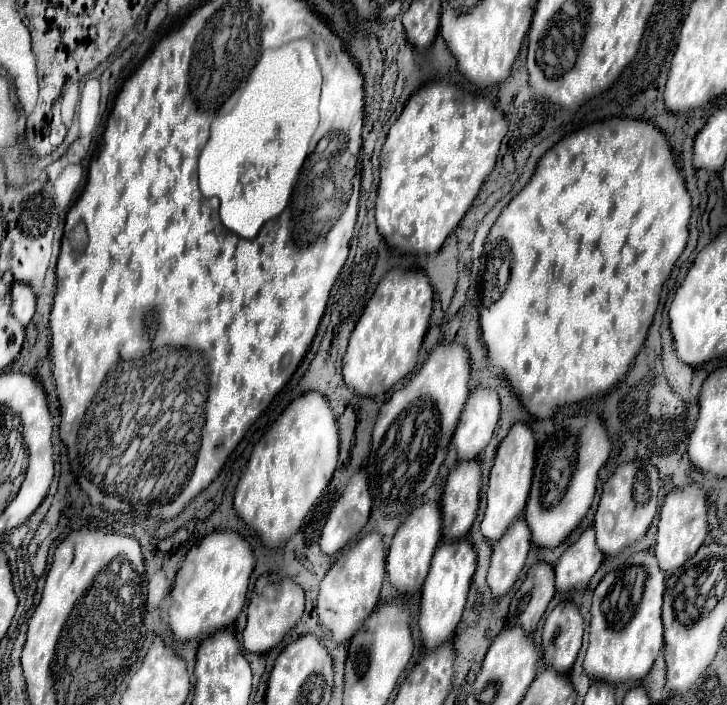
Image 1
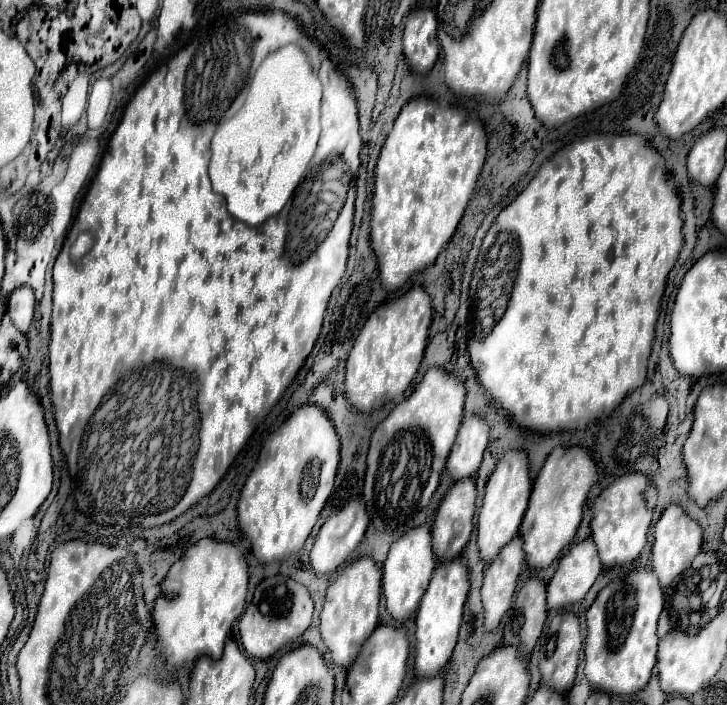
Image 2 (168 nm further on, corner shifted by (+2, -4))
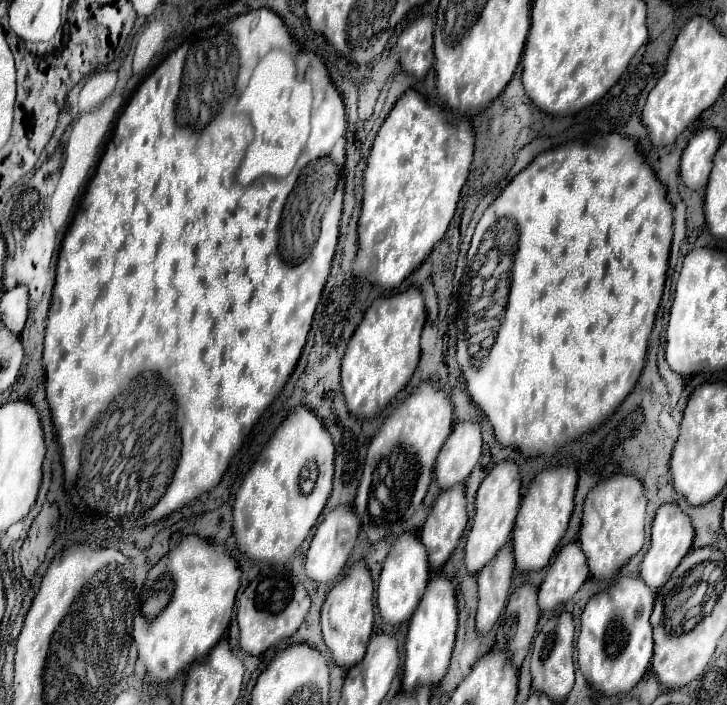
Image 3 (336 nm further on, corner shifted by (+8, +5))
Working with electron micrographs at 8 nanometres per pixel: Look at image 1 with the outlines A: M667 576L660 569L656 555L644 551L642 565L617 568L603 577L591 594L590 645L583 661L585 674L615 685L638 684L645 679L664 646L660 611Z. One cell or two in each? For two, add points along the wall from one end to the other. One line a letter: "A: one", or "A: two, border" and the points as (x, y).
A: one

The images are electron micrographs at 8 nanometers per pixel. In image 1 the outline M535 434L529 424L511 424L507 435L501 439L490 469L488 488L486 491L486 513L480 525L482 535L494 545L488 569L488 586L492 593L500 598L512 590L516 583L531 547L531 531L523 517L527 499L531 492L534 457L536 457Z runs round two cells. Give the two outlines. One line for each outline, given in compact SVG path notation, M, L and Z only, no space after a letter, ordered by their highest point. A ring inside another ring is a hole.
M511 424L507 435L501 439L495 453L494 462L490 469L488 488L486 491L486 513L480 525L480 532L491 544L498 542L501 535L511 527L513 520L525 511L527 499L531 492L534 457L536 457L535 434L529 424Z
M523 514L517 516L501 539L494 543L488 569L488 586L500 598L512 590L516 583L531 547L531 531Z

